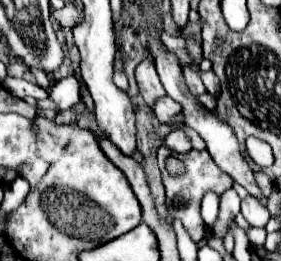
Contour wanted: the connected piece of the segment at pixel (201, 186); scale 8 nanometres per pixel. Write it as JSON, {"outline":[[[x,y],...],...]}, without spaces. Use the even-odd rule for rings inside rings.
{"outline":[[[162,145],[157,150],[157,162],[161,171],[162,183],[166,186],[166,208],[168,208],[170,218],[178,218],[184,224],[186,232],[192,236],[192,240],[200,242],[206,236],[206,224],[204,224],[204,220],[200,216],[200,200],[202,200],[202,196],[206,192],[222,194],[224,190],[232,188],[234,180],[228,174],[224,174],[216,166],[216,162],[212,162],[212,158],[210,158],[207,150],[198,151],[192,149],[186,154],[173,154],[169,148]],[[170,155],[178,158],[185,164],[185,174],[180,178],[172,178],[165,169],[165,161]]]}

